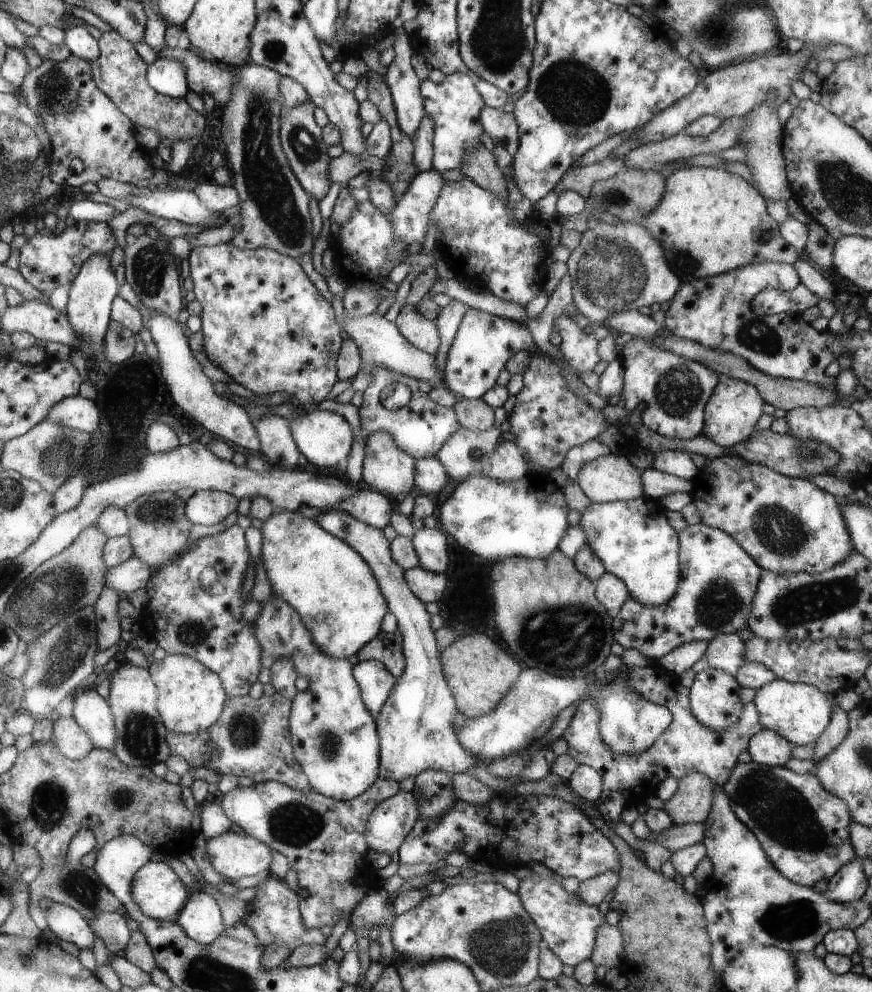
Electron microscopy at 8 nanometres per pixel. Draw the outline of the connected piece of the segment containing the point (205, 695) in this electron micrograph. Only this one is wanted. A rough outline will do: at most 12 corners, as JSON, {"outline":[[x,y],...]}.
{"outline":[[182,655],[151,660],[169,732],[200,733],[230,698],[218,673]]}

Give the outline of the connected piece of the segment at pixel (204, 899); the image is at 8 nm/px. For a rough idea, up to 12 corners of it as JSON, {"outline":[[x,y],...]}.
{"outline":[[195,891],[176,924],[200,944],[225,932],[218,903]]}

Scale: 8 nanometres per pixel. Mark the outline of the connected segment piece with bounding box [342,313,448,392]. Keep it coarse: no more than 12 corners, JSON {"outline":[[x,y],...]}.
{"outline":[[374,313],[342,322],[360,351],[354,392],[386,366],[440,390],[446,368]]}

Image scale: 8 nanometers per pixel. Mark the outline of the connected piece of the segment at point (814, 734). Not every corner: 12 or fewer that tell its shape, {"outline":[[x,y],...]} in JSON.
{"outline":[[778,678],[753,703],[764,728],[790,744],[816,743],[831,696]]}

